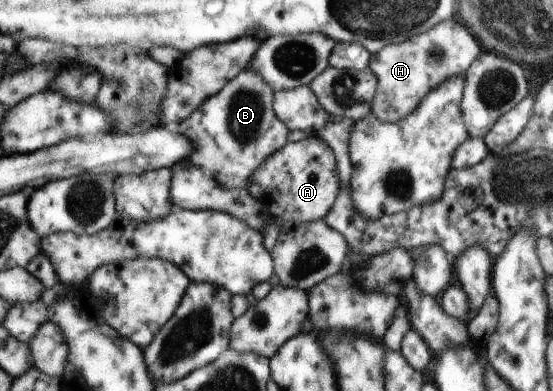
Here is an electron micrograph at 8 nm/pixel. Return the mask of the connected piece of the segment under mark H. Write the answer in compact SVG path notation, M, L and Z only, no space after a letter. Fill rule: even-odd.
M457 18L445 20L405 42L388 44L381 51L372 53L369 67L377 77L378 92L375 92L375 98L371 102L371 114L377 120L397 124L399 120L409 116L415 108L419 108L419 102L427 96L427 92L431 92L451 76L464 74L482 51L479 40ZM385 94L387 98L391 98L391 94L393 98L395 94L399 94L397 110L393 110L391 104L379 102L383 100Z

